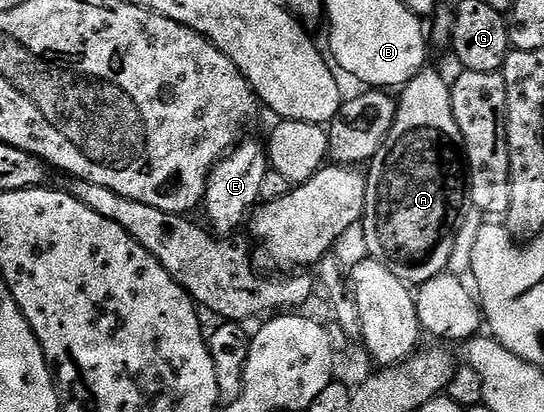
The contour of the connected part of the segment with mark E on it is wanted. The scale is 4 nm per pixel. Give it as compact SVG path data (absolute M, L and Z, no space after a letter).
M247 140L235 145L212 167L212 172L208 175L202 212L208 215L207 227L220 238L239 233L236 231L243 224L245 227L250 213L261 203L262 178L266 178L270 167L268 153L261 141L259 144L256 140Z

